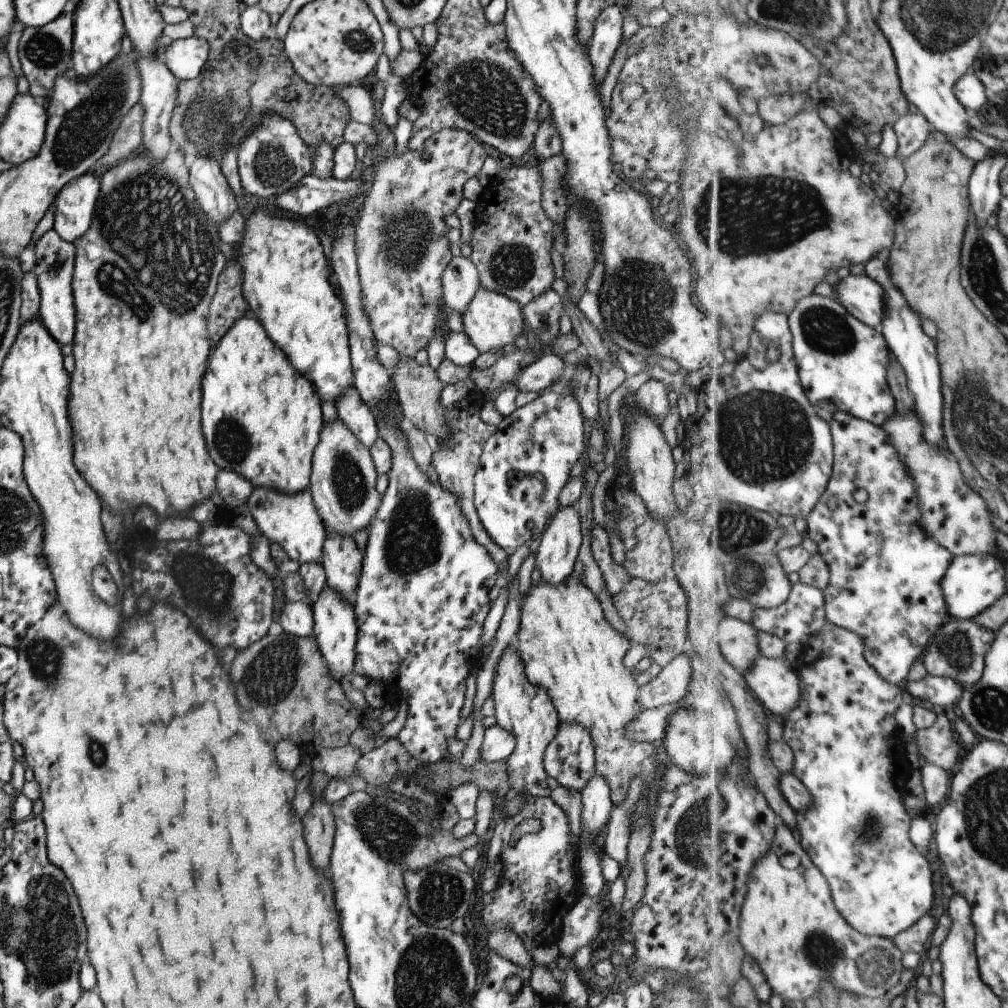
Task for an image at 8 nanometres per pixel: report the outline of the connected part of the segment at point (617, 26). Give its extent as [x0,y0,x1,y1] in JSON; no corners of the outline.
[588,4,625,86]

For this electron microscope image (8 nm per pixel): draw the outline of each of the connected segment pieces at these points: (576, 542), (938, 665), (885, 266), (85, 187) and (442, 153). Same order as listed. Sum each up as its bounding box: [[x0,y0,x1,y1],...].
[[535,507,582,586],[924,618,997,688],[866,255,946,448],[53,171,100,242],[354,128,486,358]]

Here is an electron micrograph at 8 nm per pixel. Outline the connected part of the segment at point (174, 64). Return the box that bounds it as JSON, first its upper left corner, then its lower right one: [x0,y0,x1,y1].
[162,36,208,81]

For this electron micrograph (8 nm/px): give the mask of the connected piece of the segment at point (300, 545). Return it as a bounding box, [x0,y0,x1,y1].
[247,487,327,565]

